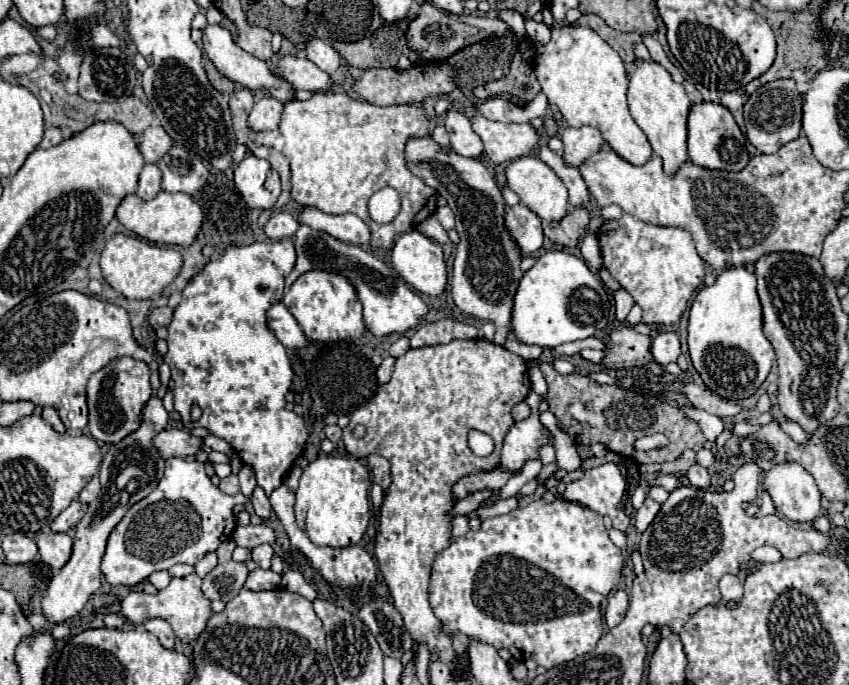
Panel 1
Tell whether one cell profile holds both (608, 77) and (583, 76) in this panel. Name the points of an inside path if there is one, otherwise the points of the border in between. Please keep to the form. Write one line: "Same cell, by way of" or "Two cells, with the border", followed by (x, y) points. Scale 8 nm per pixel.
Same cell, by way of (595, 77)

